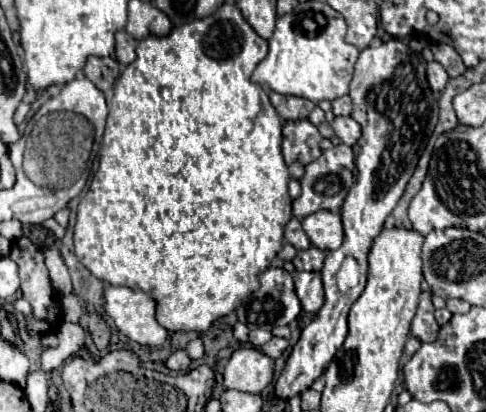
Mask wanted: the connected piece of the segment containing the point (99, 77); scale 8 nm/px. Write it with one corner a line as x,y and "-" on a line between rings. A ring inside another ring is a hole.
91,56
85,64
85,76
101,90
107,92
119,78
119,62
115,58
95,58

